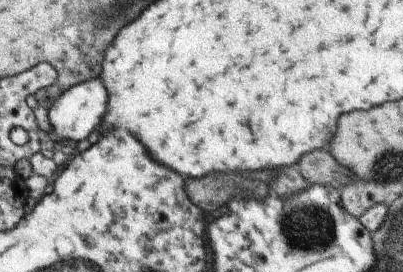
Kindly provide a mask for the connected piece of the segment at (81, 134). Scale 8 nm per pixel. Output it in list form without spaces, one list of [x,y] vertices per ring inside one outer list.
[[[99,77],[70,87],[48,110],[51,122],[49,133],[52,135],[52,139],[54,141],[68,139],[76,142],[87,139],[95,128],[102,124],[108,101],[106,87]]]

